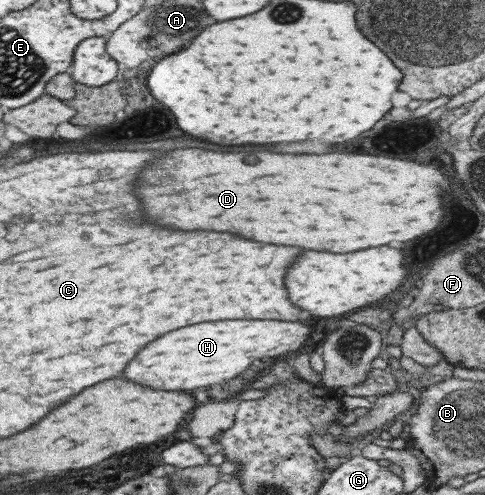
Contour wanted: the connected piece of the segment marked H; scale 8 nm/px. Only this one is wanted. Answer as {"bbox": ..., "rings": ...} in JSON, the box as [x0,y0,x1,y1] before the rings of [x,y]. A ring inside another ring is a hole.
{"bbox":[123,320,311,390],"rings":[[[217,320],[191,324],[149,342],[141,354],[125,366],[123,374],[131,382],[161,390],[191,390],[221,384],[247,370],[255,358],[281,358],[289,352],[295,353],[307,340],[309,330],[311,328],[301,322],[281,320]]]}

